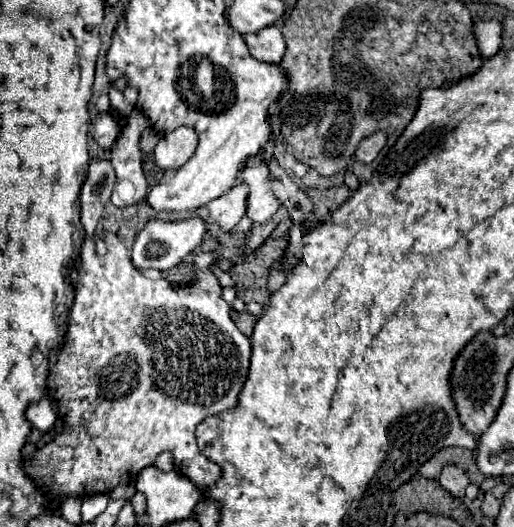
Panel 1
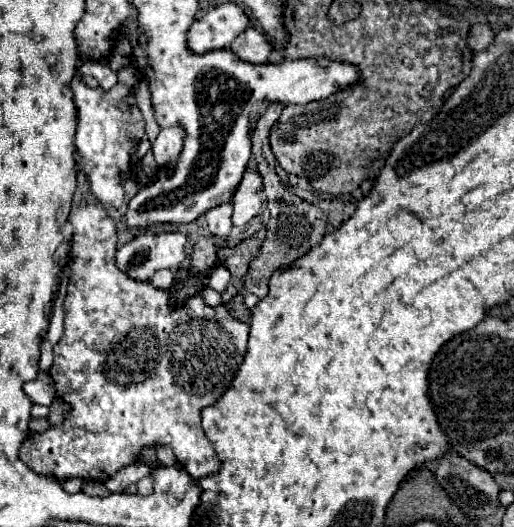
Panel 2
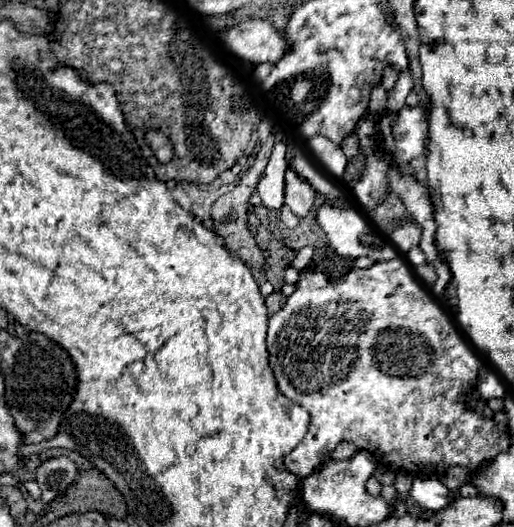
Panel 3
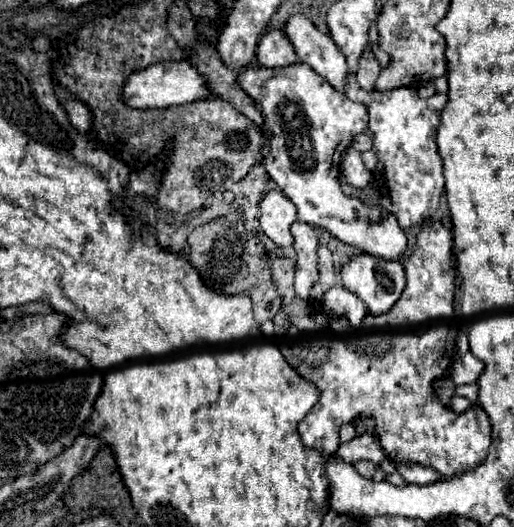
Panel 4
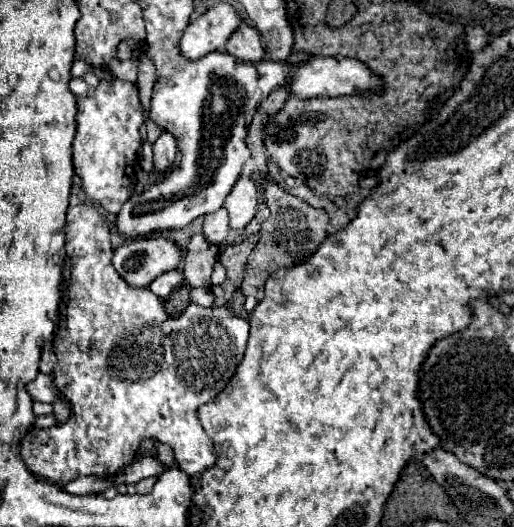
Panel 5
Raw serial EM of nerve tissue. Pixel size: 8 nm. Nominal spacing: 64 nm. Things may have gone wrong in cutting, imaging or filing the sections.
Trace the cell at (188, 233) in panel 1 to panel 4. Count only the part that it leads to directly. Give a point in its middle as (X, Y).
(377, 284)

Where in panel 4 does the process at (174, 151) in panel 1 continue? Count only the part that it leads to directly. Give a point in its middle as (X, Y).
(351, 168)

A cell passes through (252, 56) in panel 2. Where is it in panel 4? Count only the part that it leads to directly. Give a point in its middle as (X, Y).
(273, 50)

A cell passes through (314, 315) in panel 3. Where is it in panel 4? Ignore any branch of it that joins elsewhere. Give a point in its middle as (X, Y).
(360, 353)

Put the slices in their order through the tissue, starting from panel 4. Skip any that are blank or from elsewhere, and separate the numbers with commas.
4, 5, 2, 3, 1

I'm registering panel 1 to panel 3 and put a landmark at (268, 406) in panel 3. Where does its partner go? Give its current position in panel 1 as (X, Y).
(238, 420)

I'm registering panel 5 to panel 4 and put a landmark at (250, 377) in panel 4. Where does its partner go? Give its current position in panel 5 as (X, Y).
(260, 399)

